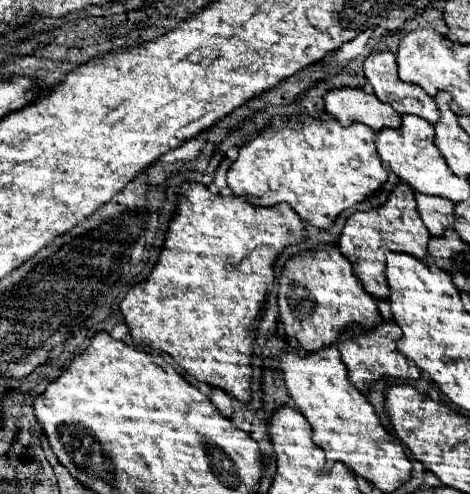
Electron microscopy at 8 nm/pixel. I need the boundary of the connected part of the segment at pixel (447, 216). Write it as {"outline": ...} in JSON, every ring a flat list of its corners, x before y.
{"outline":[[416,193,418,211,422,215,424,225,428,227,430,235,442,237,446,229,454,227,454,205,452,201,444,201,442,197,428,197]]}

